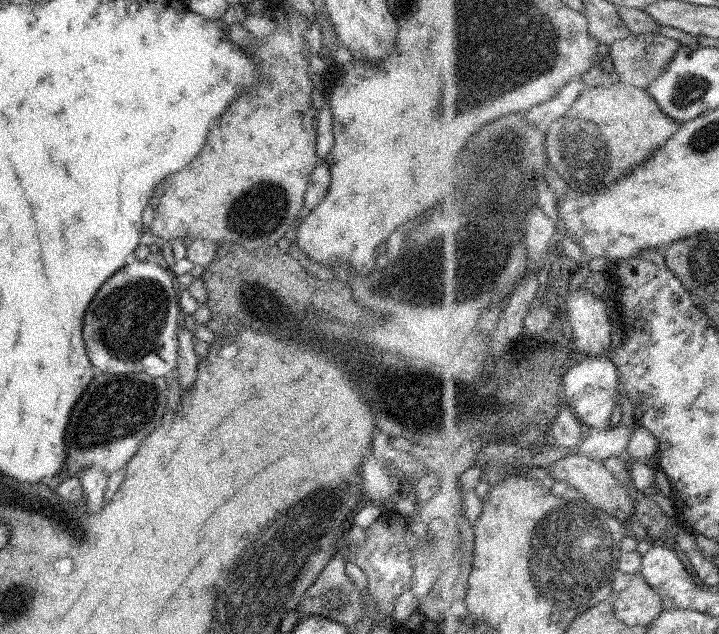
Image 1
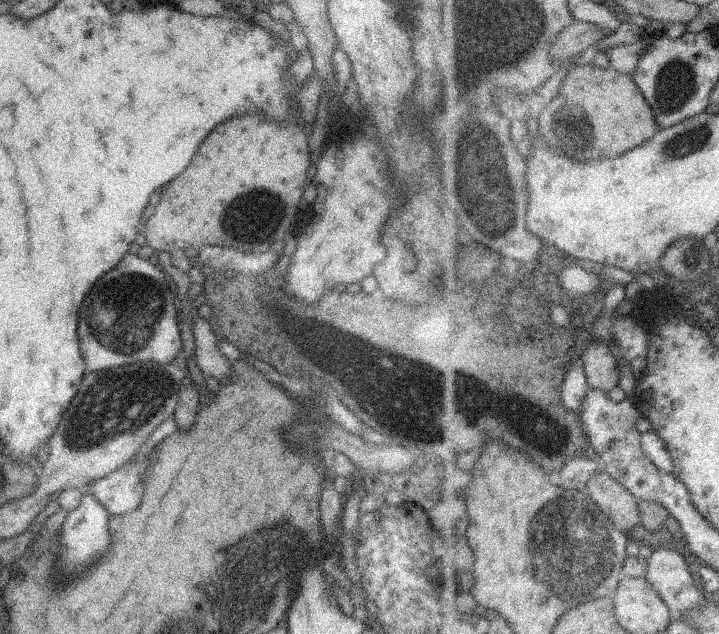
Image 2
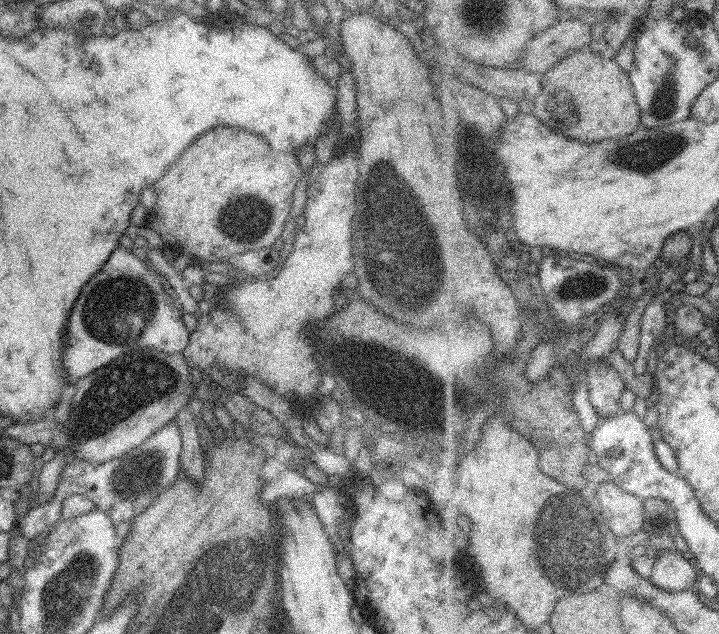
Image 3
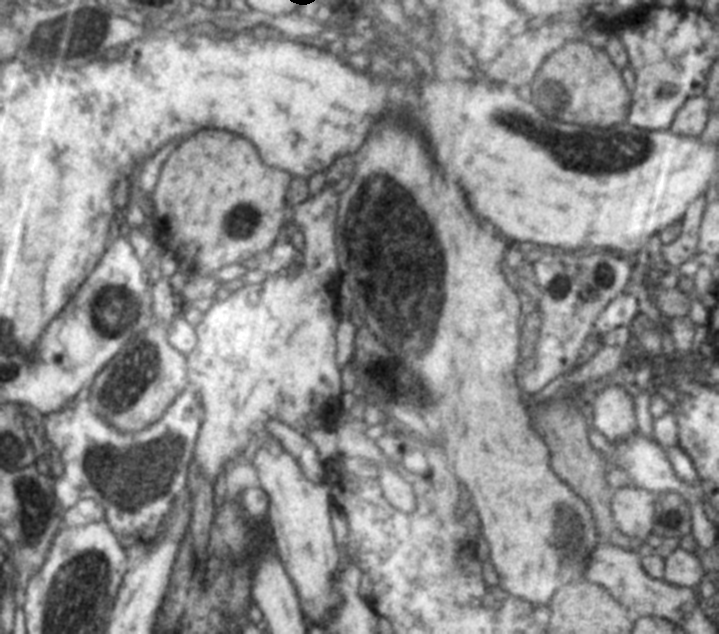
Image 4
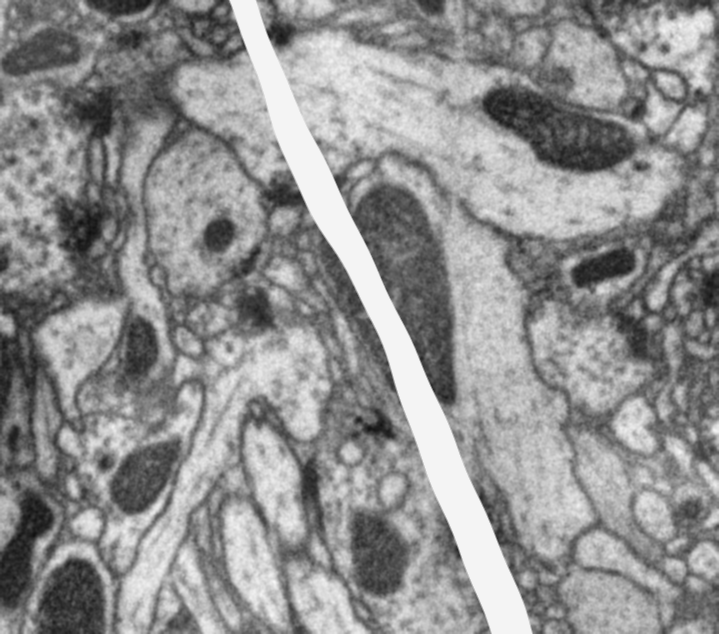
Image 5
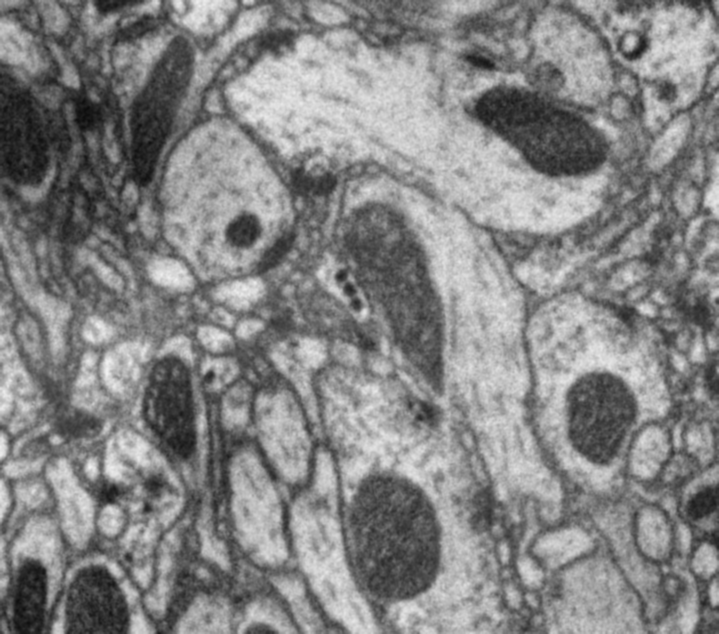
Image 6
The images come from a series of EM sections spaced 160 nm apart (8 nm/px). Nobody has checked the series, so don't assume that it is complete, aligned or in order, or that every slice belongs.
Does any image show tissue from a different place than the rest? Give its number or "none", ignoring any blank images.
none

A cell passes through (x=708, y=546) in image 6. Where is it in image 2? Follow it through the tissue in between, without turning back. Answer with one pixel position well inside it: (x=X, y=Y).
(x=667, y=572)

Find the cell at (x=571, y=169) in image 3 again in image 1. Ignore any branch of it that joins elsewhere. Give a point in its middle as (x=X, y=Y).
(x=718, y=168)

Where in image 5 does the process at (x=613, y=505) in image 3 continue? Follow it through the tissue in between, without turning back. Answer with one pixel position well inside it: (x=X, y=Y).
(x=654, y=513)

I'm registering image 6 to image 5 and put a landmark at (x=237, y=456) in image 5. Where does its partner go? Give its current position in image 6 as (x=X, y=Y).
(x=250, y=451)

